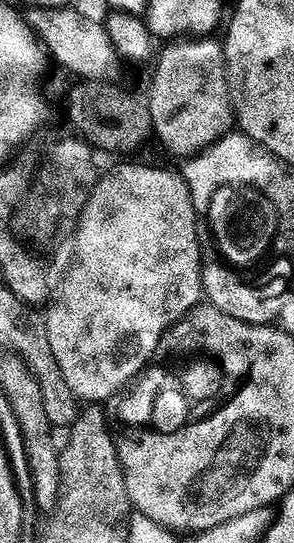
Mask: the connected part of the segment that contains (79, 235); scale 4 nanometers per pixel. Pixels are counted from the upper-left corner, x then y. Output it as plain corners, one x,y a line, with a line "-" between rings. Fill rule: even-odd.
122,164
119,168
111,170
107,176
99,175
94,181
94,187
86,198
86,204
82,207
78,219
72,229
74,240
78,243
78,260
70,264
70,276
62,280
62,292
58,292
45,305
44,319
46,333
48,334
48,346
52,346
52,354
56,358
56,366
60,366
60,374
64,374
64,382
68,382
68,390
82,402
102,402
114,398
122,391
127,383
142,368
155,359
154,351
166,332
166,327
177,325
179,320
203,299
201,268
203,257
198,257
198,232
194,229
194,215
196,209
190,200
190,191
186,181
177,171
169,172
166,168
152,168
148,164

